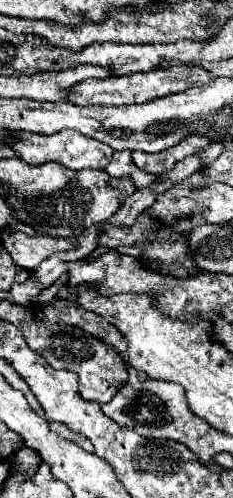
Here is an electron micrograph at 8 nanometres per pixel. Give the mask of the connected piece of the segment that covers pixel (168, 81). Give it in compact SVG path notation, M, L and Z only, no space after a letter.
M189 64L189 66L171 66L169 70L151 70L151 72L139 72L129 76L111 76L105 80L83 80L79 86L67 90L67 102L77 106L125 106L125 104L143 104L155 98L163 98L169 94L177 94L183 90L189 90L193 86L205 86L213 80L213 76L207 74L203 66Z

